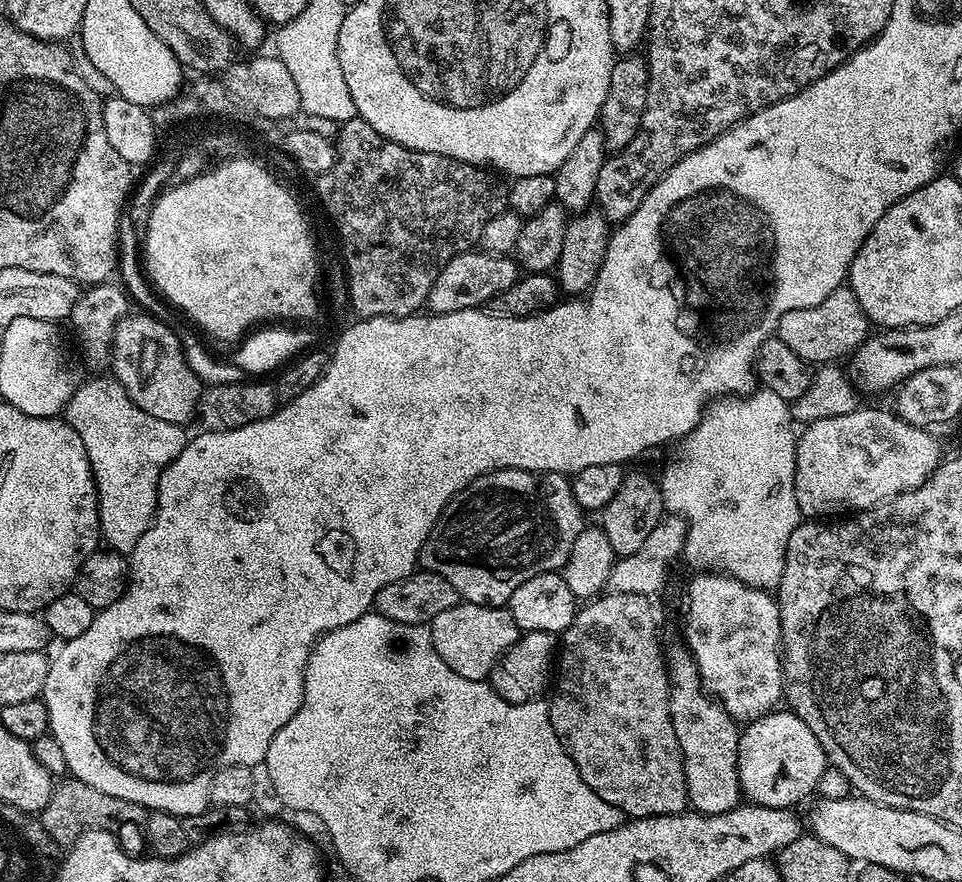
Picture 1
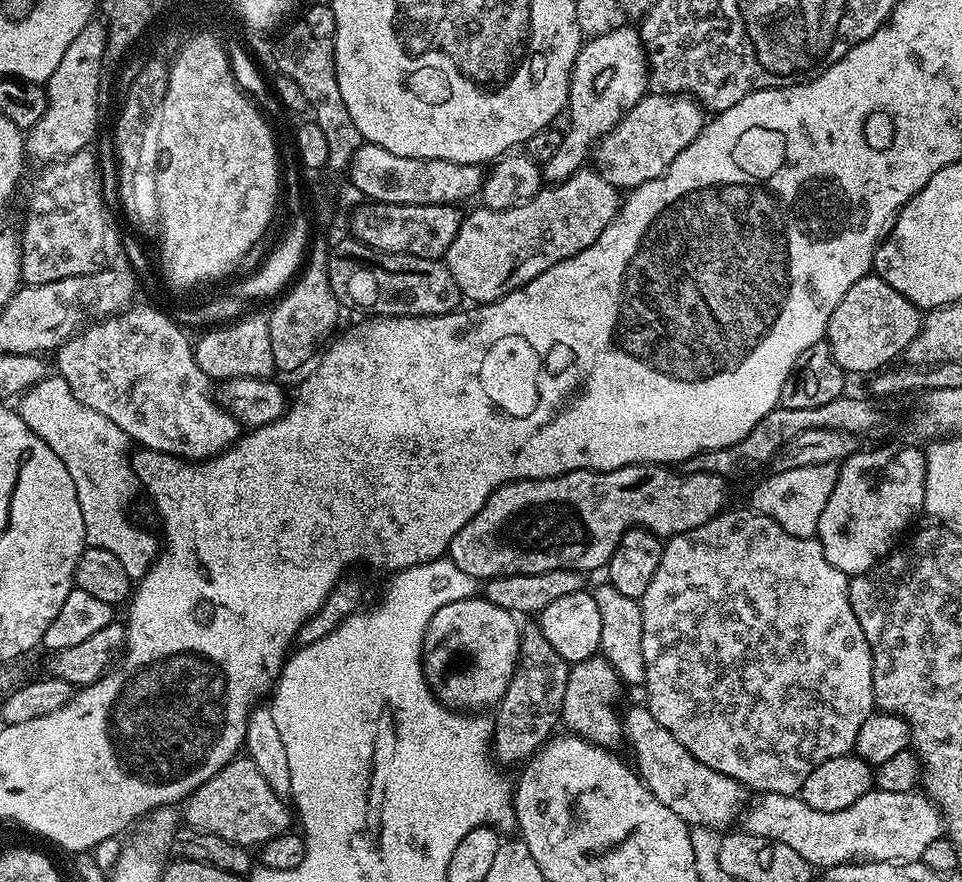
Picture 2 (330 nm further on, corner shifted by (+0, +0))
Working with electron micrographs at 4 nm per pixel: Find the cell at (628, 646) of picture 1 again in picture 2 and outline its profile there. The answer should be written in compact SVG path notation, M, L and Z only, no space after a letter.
M597 654L571 665L566 682L566 698L562 702L560 715L563 727L568 727L565 729L571 735L589 740L599 748L615 749L615 744L622 740L622 712L621 709L616 709L616 703L620 700L620 688L622 689L620 676L603 655Z

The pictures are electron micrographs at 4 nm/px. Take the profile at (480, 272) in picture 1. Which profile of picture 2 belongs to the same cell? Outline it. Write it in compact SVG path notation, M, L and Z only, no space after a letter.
M585 166L562 182L541 187L534 198L510 210L490 210L477 206L469 216L465 215L461 219L458 234L454 234L454 242L450 242L450 250L443 261L448 265L465 301L473 305L489 304L526 286L526 282L534 282L542 270L550 270L550 266L586 250L586 246L593 244L598 234L602 234L602 230L606 230L606 226L610 226L616 219L621 203L622 196L618 189L606 182L599 170Z

